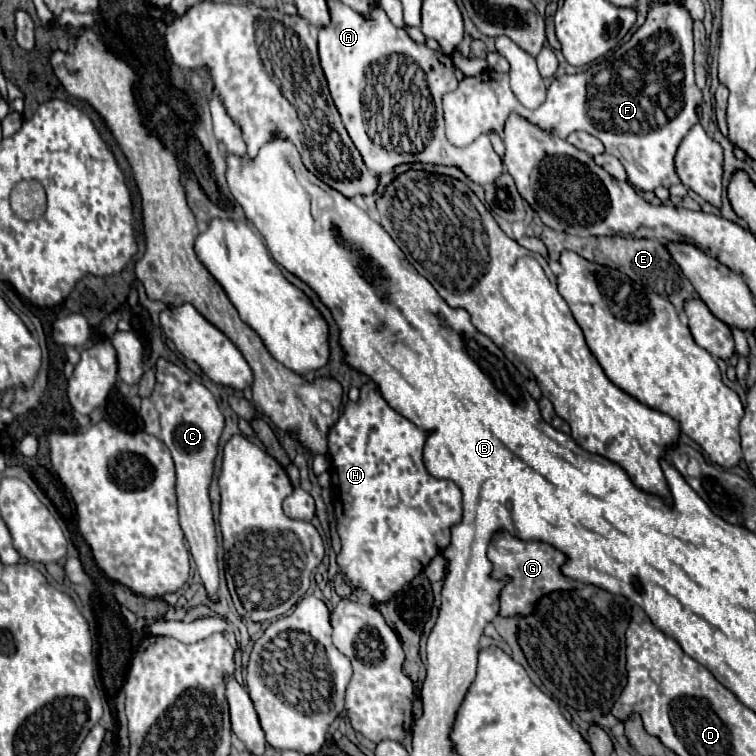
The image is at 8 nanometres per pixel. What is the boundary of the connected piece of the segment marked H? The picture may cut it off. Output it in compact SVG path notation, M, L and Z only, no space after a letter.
M367 382L361 388L359 402L347 402L337 424L329 432L331 454L331 490L335 504L337 532L341 538L341 554L337 564L347 582L365 590L377 602L387 602L407 582L411 582L419 568L425 568L451 540L451 526L461 520L461 490L449 480L433 478L421 458L423 430L405 416L395 414L381 398L375 384Z

